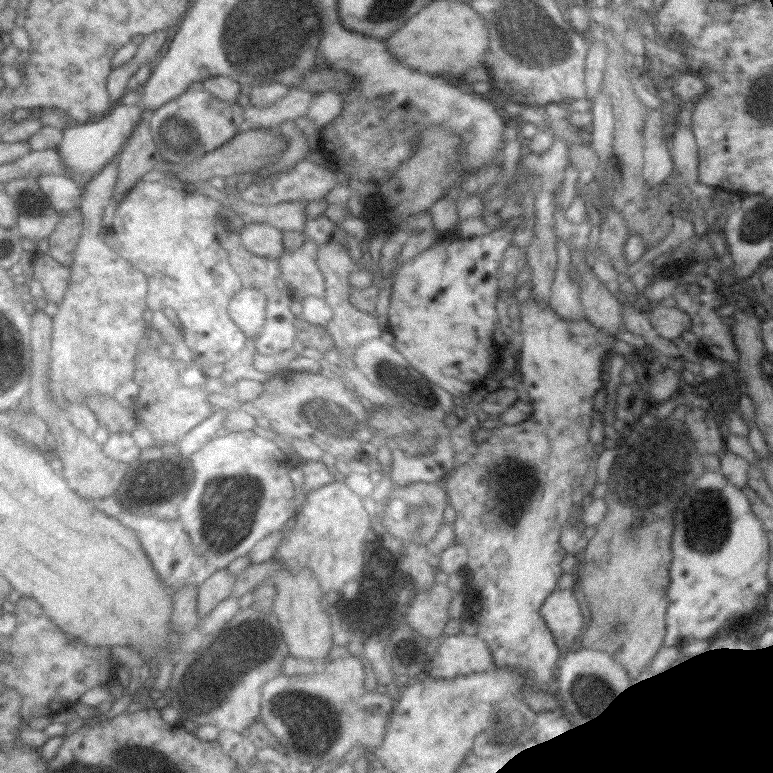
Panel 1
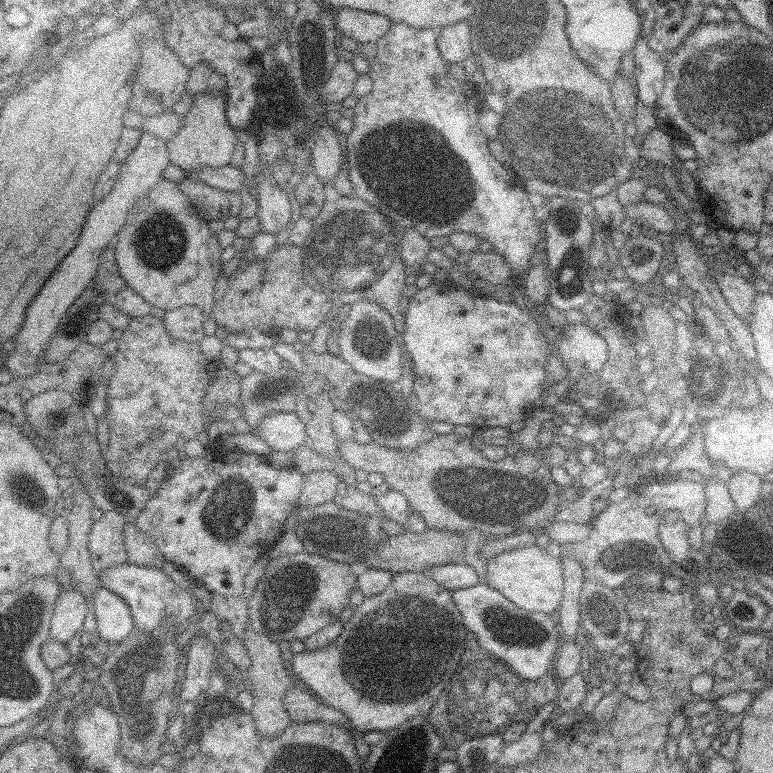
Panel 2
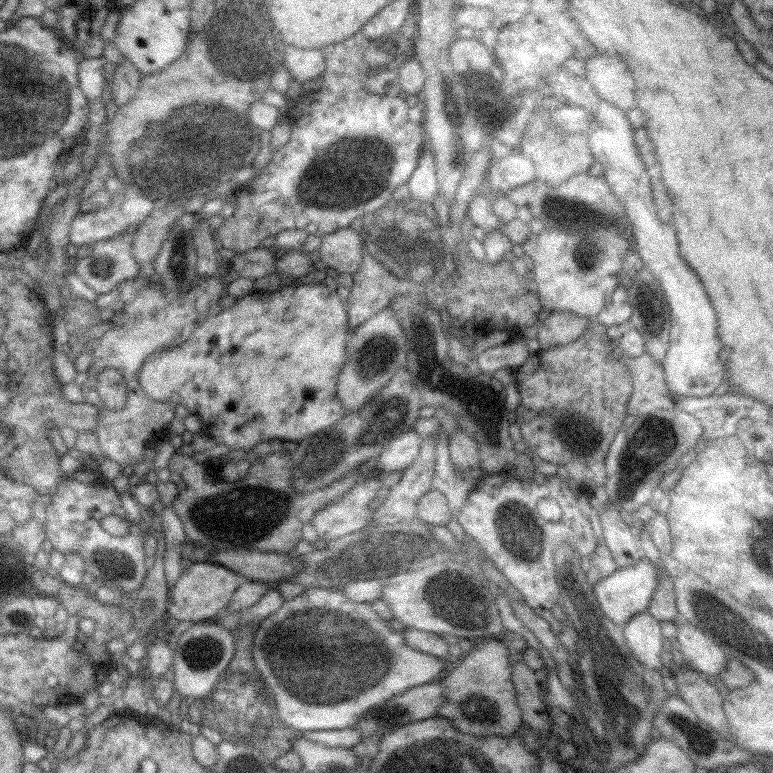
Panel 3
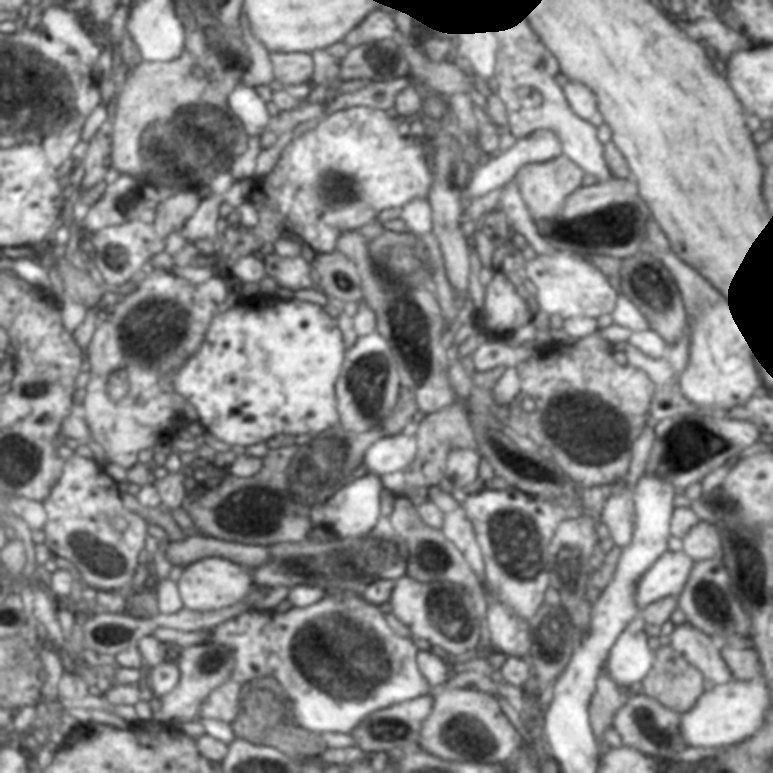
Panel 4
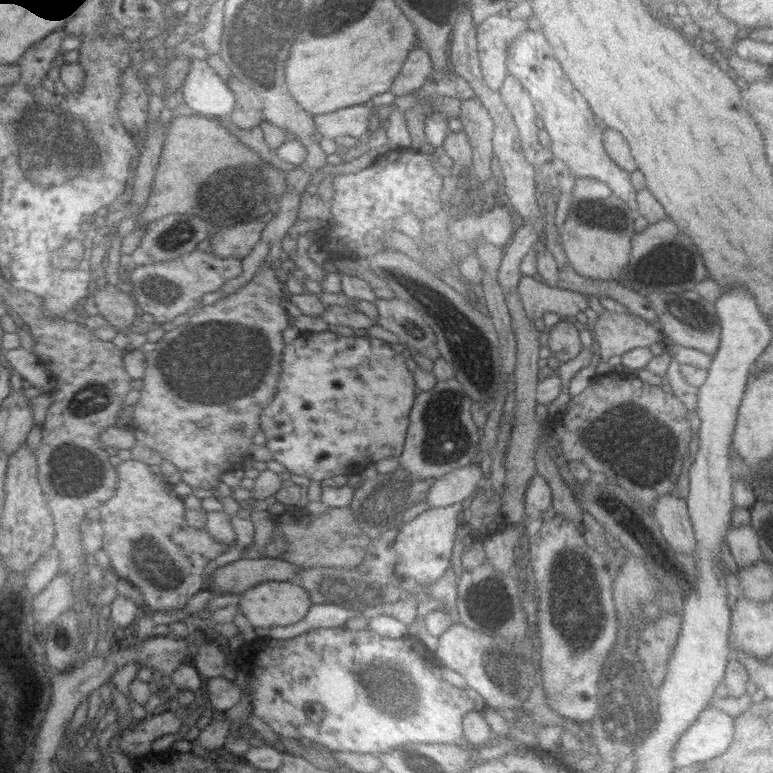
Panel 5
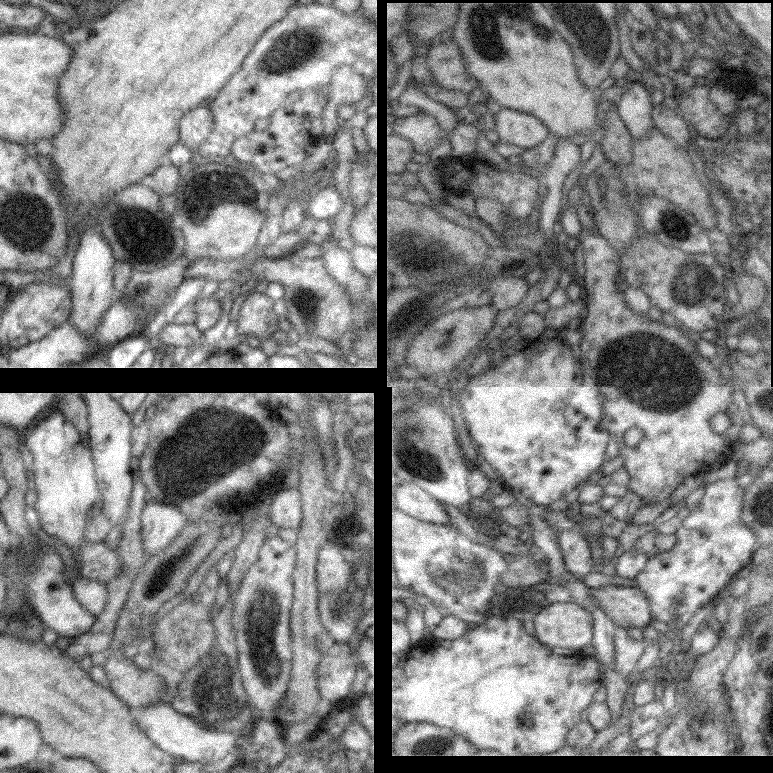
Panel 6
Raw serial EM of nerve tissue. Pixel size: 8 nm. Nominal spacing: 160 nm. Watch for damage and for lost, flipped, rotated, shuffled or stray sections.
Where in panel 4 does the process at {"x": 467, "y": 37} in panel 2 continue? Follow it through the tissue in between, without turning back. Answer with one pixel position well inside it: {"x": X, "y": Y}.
{"x": 289, "y": 69}

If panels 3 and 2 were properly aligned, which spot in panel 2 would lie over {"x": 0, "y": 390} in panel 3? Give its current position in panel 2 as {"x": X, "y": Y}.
{"x": 740, "y": 376}

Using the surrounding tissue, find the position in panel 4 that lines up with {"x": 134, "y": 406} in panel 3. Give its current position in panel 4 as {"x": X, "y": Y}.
{"x": 139, "y": 401}

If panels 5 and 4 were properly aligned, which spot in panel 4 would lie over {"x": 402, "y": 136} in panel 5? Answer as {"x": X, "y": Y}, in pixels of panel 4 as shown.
{"x": 349, "y": 92}

